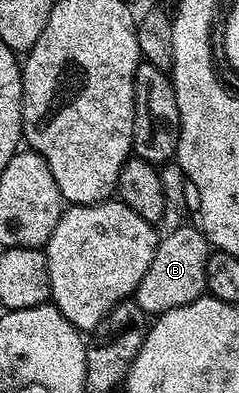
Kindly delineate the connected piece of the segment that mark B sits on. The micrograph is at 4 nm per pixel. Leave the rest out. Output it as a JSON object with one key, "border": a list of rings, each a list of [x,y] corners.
{"border":[[[180,226],[159,239],[156,254],[134,295],[137,304],[150,316],[159,316],[176,306],[195,301],[206,291],[209,241],[199,227]]]}

